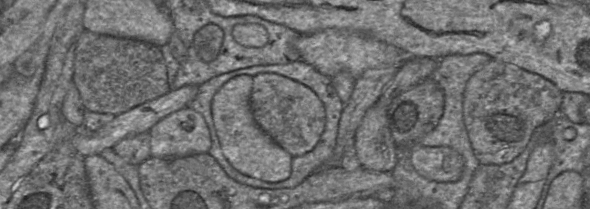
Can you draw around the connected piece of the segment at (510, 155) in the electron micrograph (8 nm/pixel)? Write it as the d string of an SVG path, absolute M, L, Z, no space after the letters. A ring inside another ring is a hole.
M491 58L466 83L463 119L479 164L511 161L527 144L533 131L552 118L561 104L561 92L545 77Z

